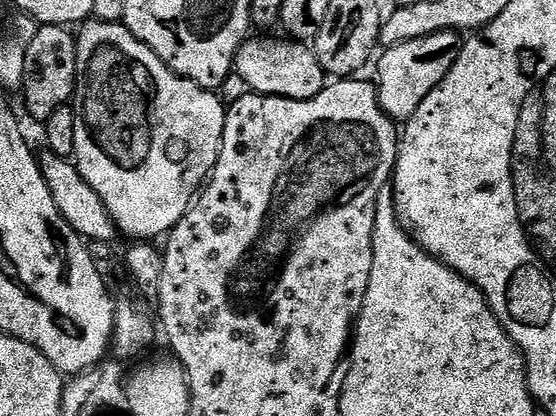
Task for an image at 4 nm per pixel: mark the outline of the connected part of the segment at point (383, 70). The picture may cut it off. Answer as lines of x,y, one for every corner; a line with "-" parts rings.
438,32
386,49
379,60
377,79
379,105
383,107
385,115
396,122
406,122
410,116
417,114
417,106
429,98
429,90
433,90
433,86
437,86
441,78
449,74
449,70
453,70
453,62
459,60
460,47
460,33

